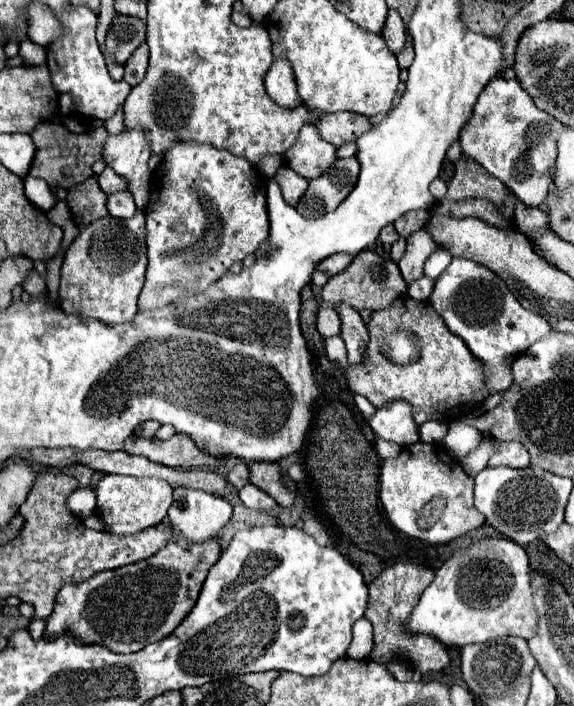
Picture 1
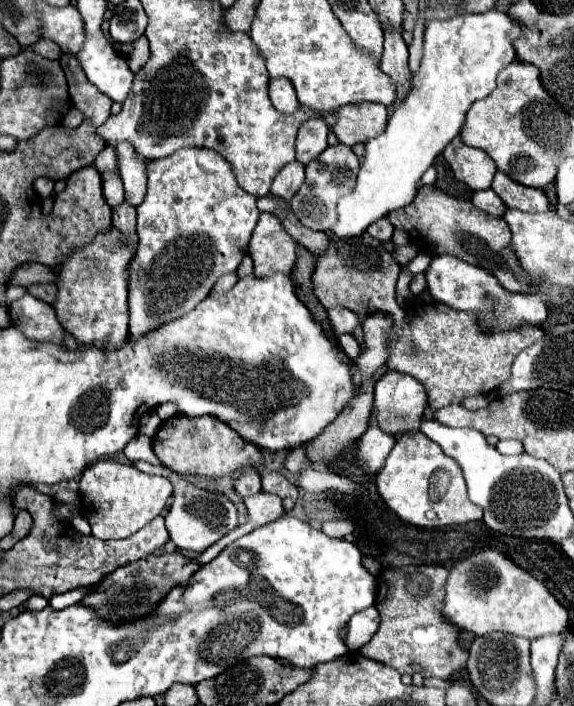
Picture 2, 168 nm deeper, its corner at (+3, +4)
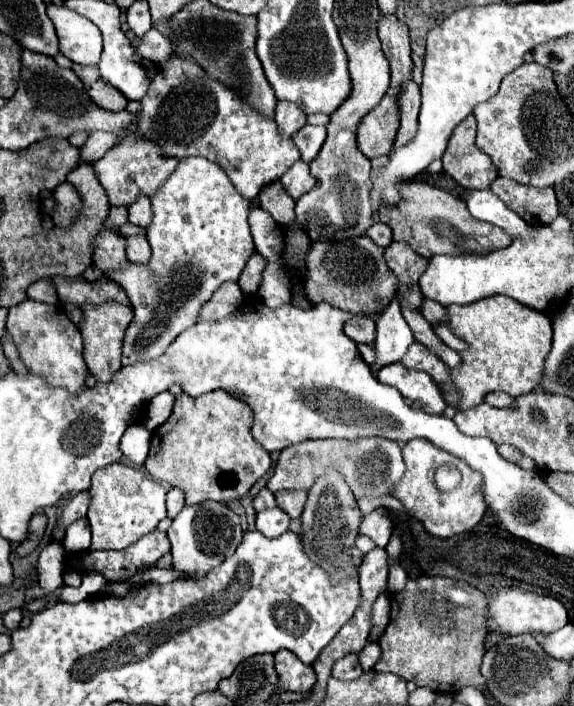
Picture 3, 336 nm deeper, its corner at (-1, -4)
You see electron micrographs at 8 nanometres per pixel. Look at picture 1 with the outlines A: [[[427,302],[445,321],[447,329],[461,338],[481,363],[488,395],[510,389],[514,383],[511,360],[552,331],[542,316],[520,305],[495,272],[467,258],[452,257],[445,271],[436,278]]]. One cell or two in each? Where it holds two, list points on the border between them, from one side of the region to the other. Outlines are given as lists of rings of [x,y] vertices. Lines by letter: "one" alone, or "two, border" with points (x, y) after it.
A: one

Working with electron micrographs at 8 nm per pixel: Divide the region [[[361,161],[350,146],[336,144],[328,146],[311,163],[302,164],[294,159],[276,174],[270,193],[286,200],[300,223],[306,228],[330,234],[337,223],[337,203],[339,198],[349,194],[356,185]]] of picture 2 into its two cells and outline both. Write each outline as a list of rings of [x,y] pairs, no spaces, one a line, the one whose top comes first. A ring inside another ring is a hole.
[[[336,144],[328,146],[311,163],[305,164],[305,181],[290,200],[290,206],[300,223],[306,228],[330,234],[337,223],[337,203],[339,198],[349,194],[356,185],[361,161],[350,146]]]
[[[294,159],[276,174],[272,181],[270,193],[290,203],[292,197],[305,181],[305,165]]]

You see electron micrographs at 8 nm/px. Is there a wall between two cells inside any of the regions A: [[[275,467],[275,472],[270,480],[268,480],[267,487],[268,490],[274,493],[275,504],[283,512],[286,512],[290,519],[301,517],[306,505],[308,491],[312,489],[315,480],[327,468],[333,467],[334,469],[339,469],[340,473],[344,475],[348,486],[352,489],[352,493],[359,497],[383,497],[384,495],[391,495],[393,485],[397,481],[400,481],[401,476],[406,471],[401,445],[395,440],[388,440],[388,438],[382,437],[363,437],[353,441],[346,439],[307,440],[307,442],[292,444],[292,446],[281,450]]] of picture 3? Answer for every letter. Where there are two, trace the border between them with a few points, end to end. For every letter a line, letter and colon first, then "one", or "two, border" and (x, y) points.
A: two, border (307, 491), (305, 489), (284, 489), (274, 493)

